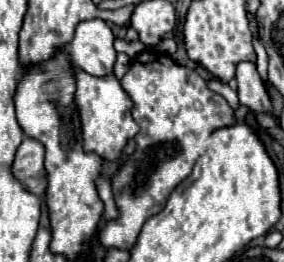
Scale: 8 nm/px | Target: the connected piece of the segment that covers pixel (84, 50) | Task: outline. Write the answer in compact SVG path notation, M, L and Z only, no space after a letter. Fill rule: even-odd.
M103 19L81 21L69 43L69 55L73 63L89 75L111 75L117 59L113 39L115 35Z

